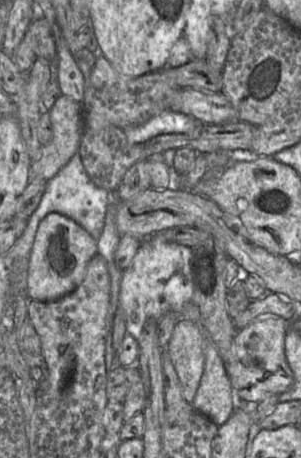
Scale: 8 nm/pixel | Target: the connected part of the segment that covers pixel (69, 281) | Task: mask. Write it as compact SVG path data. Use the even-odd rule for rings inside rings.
M57 212L47 214L39 223L29 255L26 294L30 300L49 302L72 292L83 281L87 265L97 254L97 241L76 221Z

